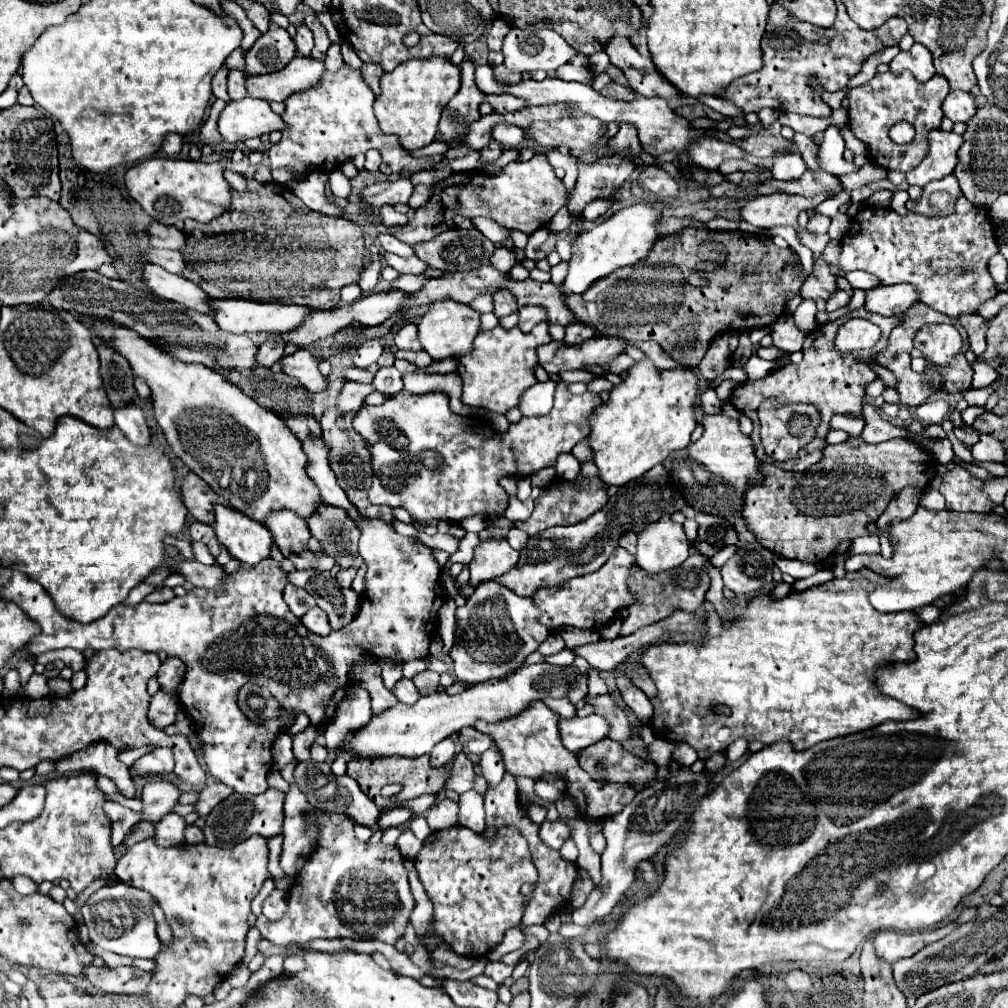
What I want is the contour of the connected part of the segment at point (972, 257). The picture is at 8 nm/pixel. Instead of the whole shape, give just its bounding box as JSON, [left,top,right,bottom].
[840,195,1000,318]

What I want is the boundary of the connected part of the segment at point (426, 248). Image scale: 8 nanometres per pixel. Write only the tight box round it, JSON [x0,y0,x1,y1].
[414,229,494,271]

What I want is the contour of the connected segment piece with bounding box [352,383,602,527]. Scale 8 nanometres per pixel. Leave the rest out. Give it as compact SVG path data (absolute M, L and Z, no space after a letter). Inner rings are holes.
M558 383L556 387L556 397L554 397L554 407L548 415L542 417L522 417L518 423L510 425L506 433L496 433L488 425L478 425L470 417L462 417L450 411L448 407L448 395L430 391L422 395L412 395L408 391L400 391L396 395L396 451L394 447L380 453L380 441L382 441L382 405L372 407L364 405L362 409L356 411L352 427L356 433L364 437L368 443L370 451L370 465L374 471L372 477L372 487L370 487L370 501L376 505L388 505L388 507L404 507L416 525L438 525L440 521L462 521L472 515L482 515L486 519L502 515L508 507L508 501L504 501L504 489L498 485L498 479L504 475L534 475L536 471L544 467L552 467L556 463L556 457L560 453L570 453L572 447L582 441L588 435L588 415L602 403L598 393L584 393L584 395L572 395L566 389L566 383ZM422 451L436 451L440 457L440 465L434 469L428 469L426 465L420 463L420 453ZM404 471L408 485L402 487L402 491L396 491L394 481L400 477Z

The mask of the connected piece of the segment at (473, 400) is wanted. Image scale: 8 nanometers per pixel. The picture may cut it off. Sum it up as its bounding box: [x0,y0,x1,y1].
[456,321,552,415]

